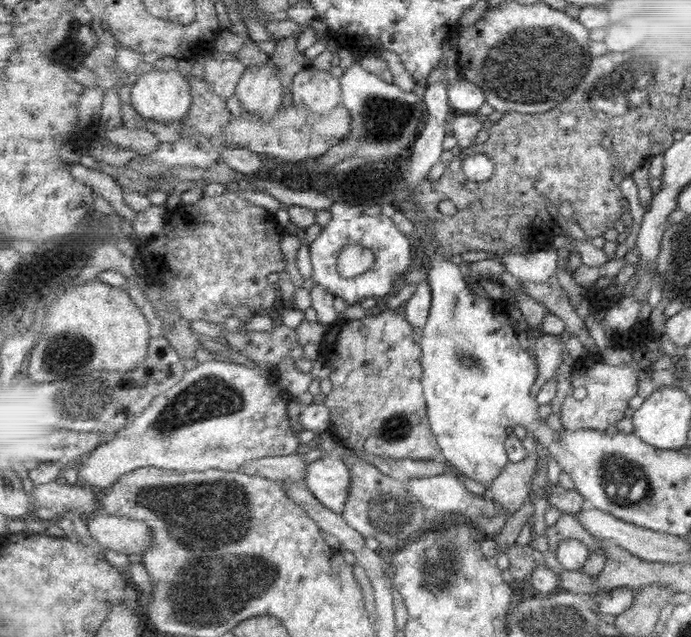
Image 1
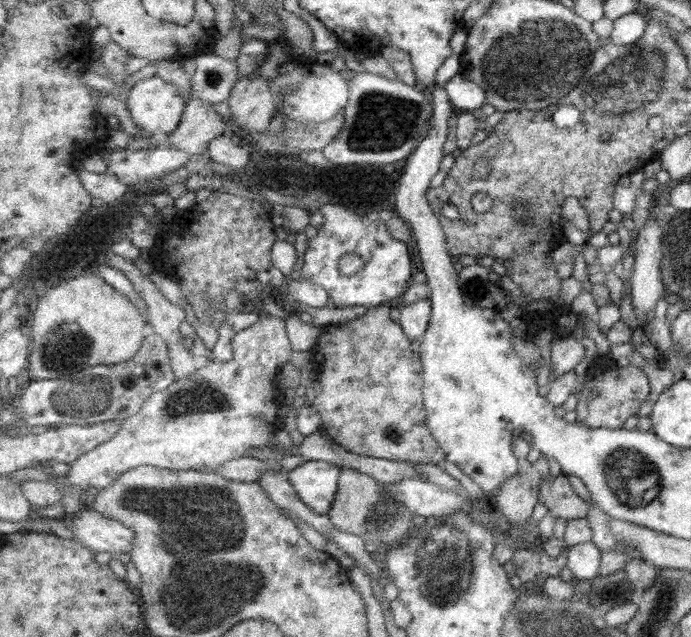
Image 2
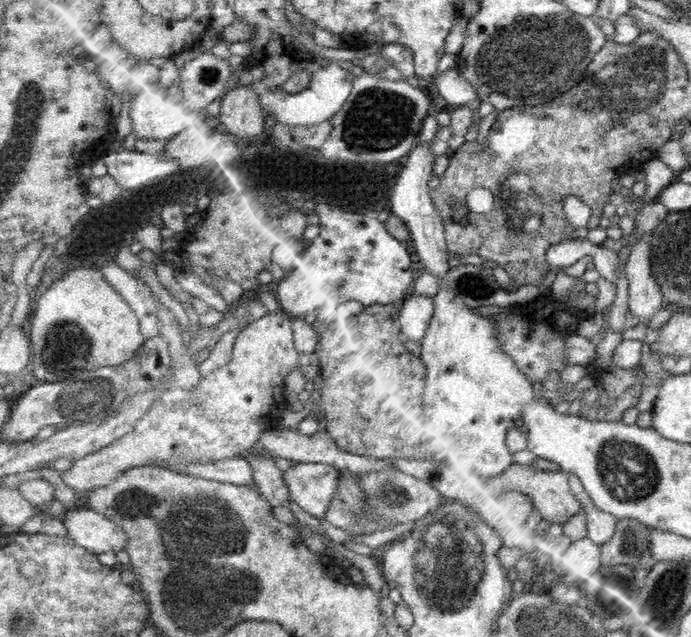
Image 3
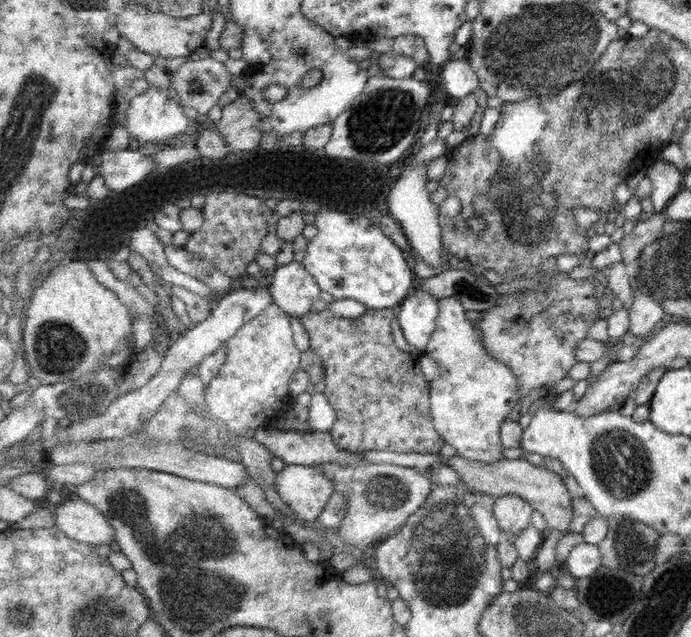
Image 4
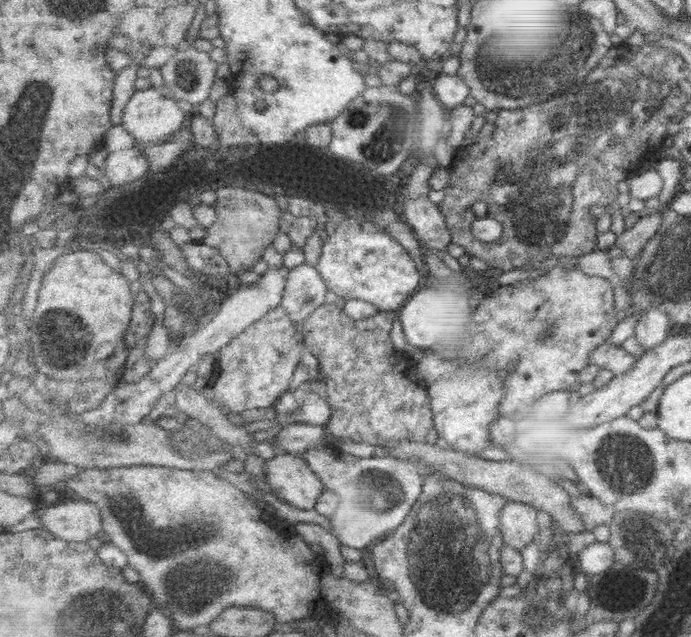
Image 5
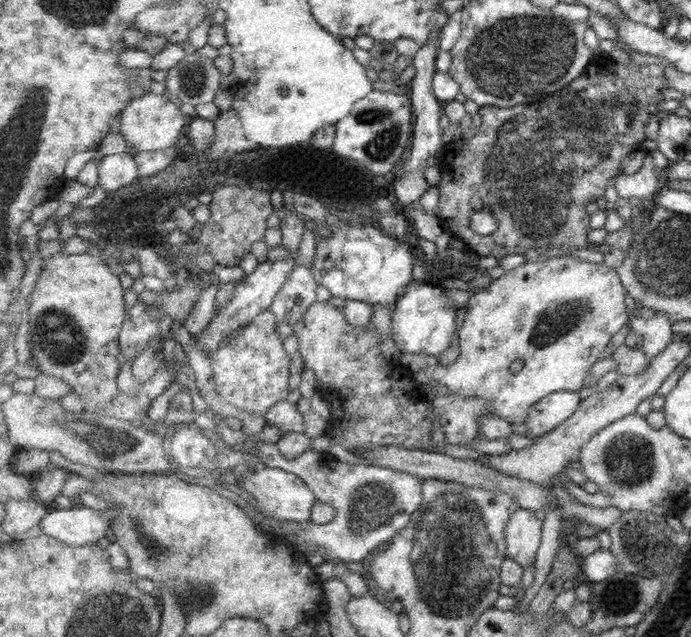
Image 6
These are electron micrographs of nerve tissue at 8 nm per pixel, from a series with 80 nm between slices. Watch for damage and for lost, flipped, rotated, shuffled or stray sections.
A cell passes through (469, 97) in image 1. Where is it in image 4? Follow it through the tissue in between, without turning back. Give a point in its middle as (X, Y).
(459, 78)

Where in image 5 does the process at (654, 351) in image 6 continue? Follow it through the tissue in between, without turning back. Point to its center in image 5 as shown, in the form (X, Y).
(653, 329)

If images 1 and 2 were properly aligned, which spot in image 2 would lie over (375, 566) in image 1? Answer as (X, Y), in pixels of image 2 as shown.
(374, 570)

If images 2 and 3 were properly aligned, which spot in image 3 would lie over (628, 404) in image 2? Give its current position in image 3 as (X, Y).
(626, 402)

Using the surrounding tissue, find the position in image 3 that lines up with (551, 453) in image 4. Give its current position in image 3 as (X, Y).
(554, 456)

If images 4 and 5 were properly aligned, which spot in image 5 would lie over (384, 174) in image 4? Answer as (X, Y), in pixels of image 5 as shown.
(391, 181)

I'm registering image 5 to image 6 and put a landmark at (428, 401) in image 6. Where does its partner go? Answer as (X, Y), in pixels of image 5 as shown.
(429, 395)

